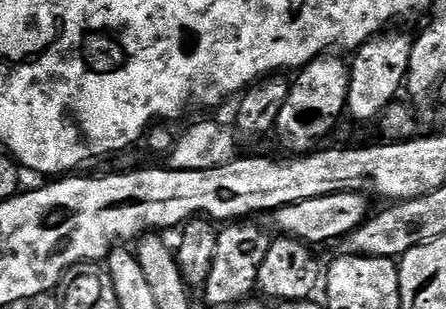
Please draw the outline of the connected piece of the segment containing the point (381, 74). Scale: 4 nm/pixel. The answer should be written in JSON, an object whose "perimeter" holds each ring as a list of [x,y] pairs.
{"perimeter":[[[390,31],[380,33],[369,42],[362,43],[350,56],[351,76],[347,90],[346,114],[352,115],[359,123],[367,123],[370,119],[378,120],[388,105],[396,102],[398,95],[395,94],[404,90],[409,57],[413,53],[415,40],[410,34],[407,36],[399,31]]]}

